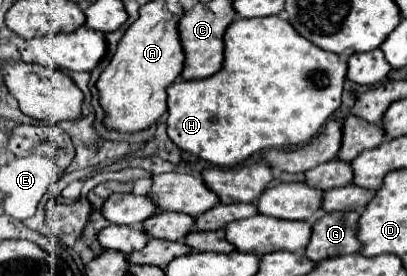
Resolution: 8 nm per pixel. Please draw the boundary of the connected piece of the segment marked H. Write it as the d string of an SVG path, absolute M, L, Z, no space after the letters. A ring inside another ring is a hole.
M237 19L225 33L223 69L207 79L177 81L167 89L167 133L183 151L189 151L217 167L233 167L261 149L285 149L301 145L319 131L335 109L339 109L345 75L345 59L311 45L311 41L305 37L299 37L287 19Z

